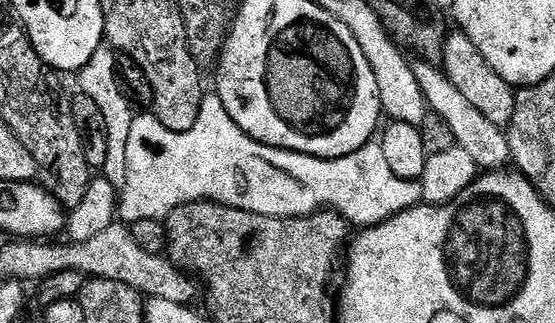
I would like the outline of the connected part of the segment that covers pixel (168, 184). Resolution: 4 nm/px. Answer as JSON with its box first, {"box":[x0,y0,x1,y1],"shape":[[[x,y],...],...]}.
{"box":[119,94,423,229],"shape":[[[209,94],[201,101],[201,113],[195,126],[186,132],[167,130],[152,114],[134,115],[131,135],[127,137],[127,182],[119,192],[119,216],[129,226],[141,219],[164,221],[176,208],[193,200],[213,200],[264,216],[309,216],[313,212],[332,210],[344,216],[350,225],[367,229],[417,207],[423,201],[423,190],[420,180],[395,176],[379,142],[364,144],[355,154],[334,160],[272,148],[252,140],[233,121],[231,114],[227,114],[220,98]]]}

